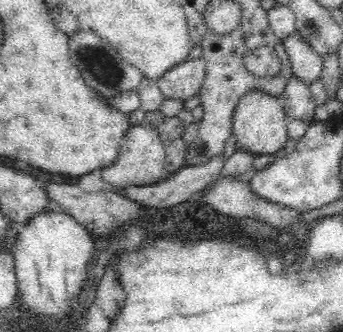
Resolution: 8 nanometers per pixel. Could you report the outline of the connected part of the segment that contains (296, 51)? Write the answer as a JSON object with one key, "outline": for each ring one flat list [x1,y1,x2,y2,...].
{"outline":[[292,33,282,39,282,47,288,55,293,75,306,83,319,78,322,57,298,34]]}

